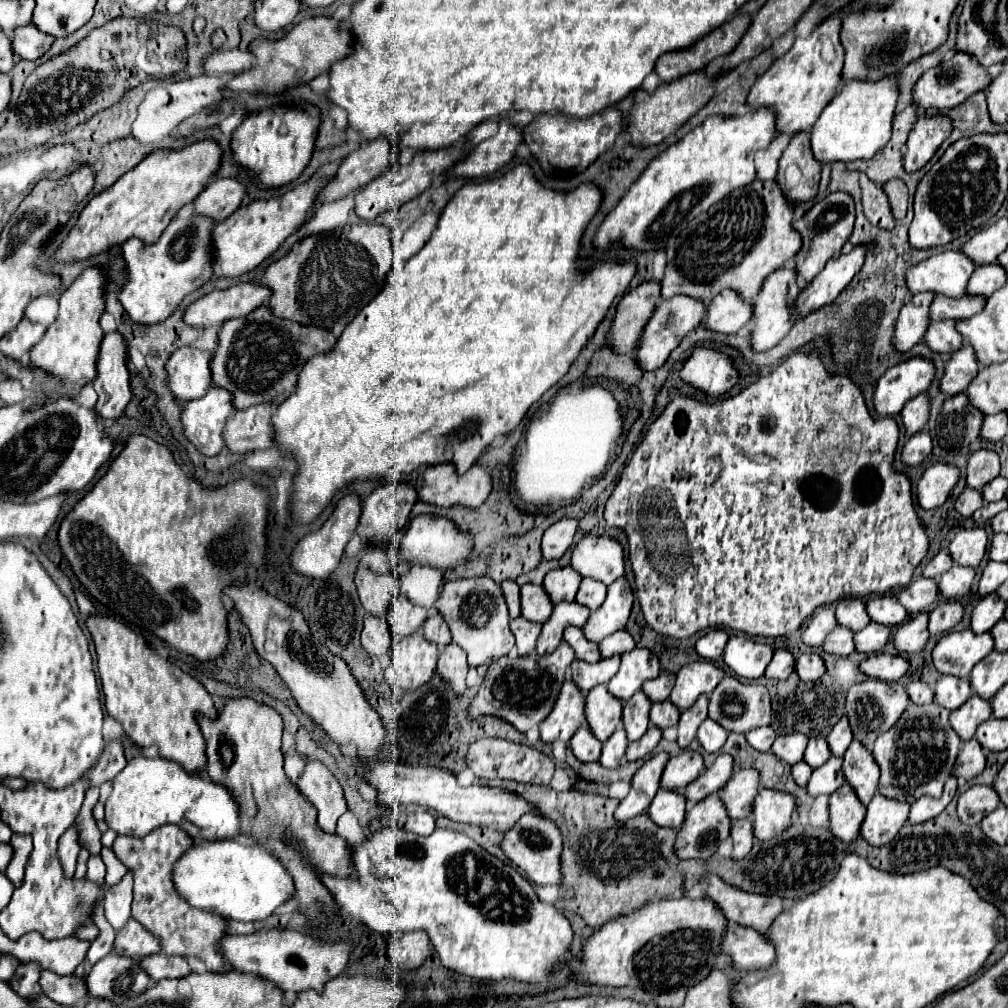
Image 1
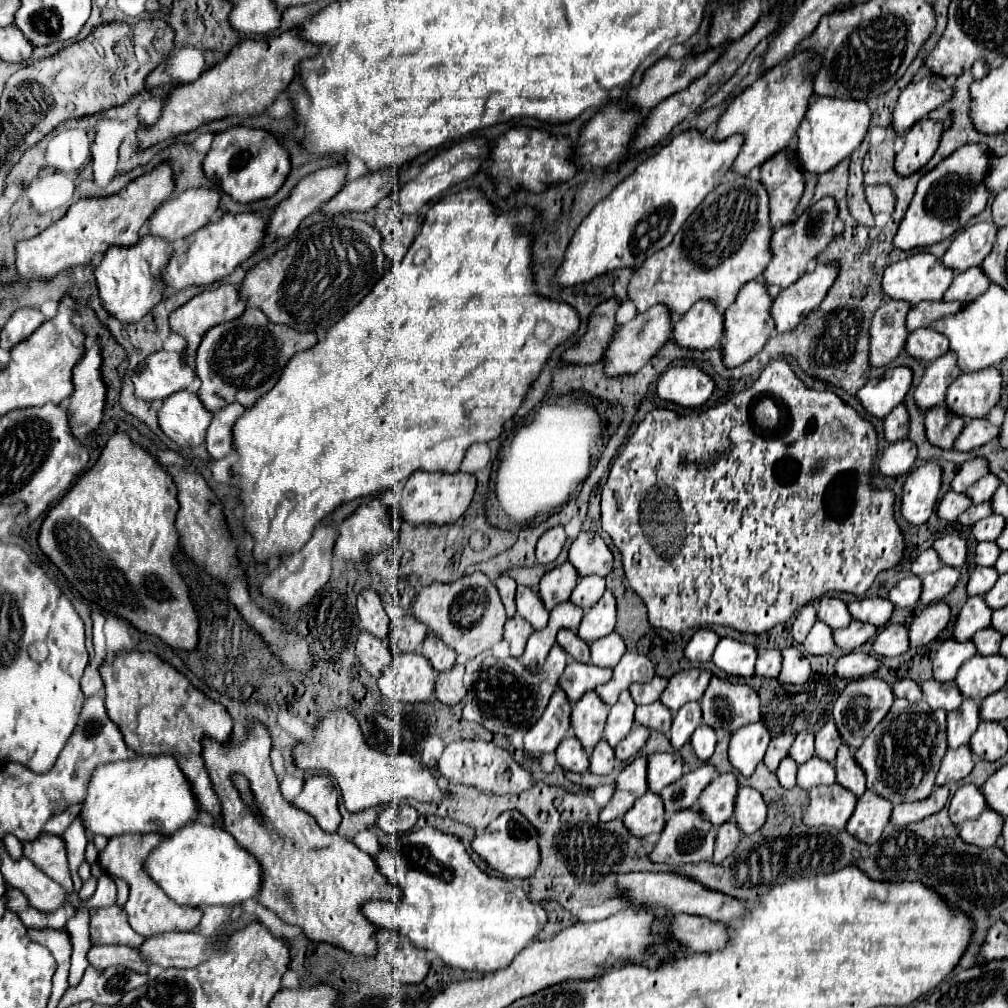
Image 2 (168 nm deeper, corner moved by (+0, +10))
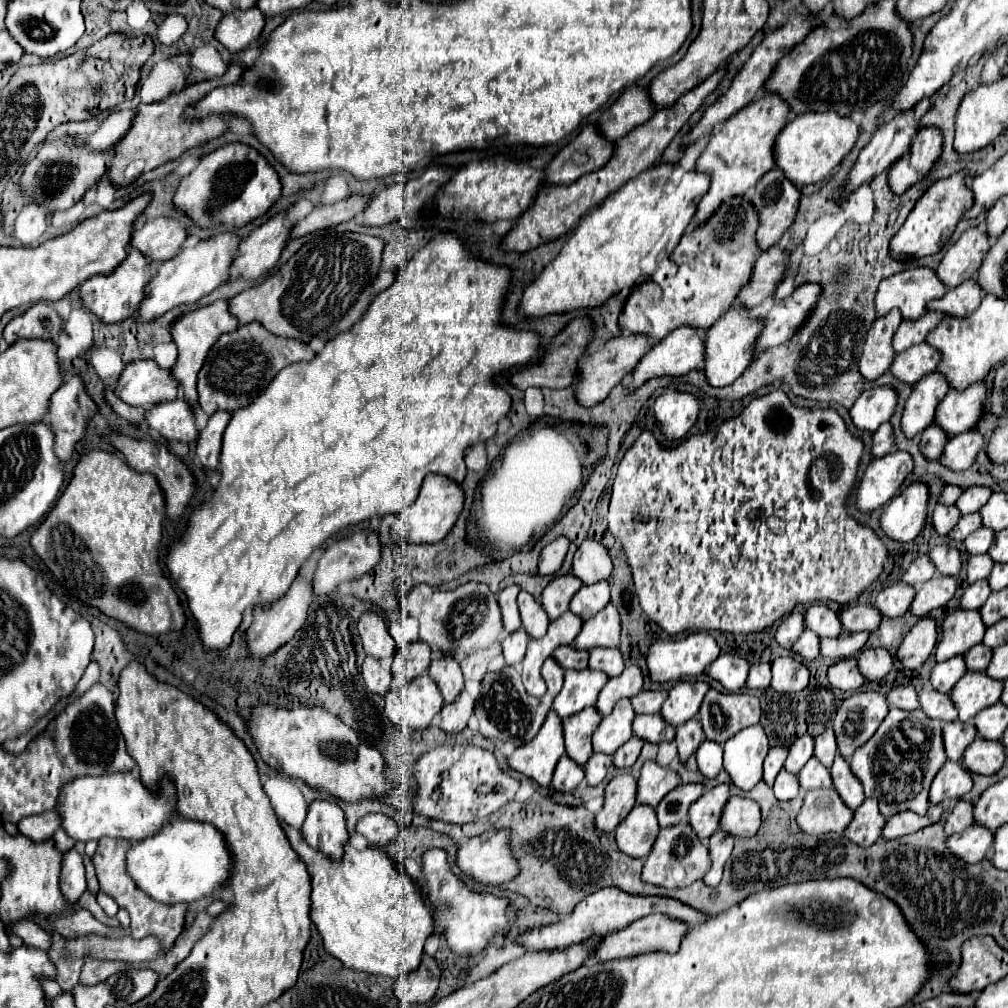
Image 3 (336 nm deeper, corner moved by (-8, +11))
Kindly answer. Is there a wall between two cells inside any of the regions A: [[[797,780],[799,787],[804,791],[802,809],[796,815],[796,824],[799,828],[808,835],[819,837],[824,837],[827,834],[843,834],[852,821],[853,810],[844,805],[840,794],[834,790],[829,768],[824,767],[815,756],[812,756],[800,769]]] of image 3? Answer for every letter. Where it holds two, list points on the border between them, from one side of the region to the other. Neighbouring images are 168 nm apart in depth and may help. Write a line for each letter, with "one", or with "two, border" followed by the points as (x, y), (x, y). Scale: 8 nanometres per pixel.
A: two, border (832, 788), (820, 787), (804, 792)

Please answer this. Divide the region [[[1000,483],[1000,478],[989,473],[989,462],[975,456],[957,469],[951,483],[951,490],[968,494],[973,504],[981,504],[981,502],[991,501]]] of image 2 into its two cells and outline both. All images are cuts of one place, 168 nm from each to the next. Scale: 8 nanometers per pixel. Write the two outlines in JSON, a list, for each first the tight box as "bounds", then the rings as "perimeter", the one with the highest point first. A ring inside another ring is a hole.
[{"bounds":[951,457,989,493],"perimeter":[[[972,457],[963,463],[958,469],[951,483],[951,490],[957,493],[966,493],[972,483],[976,483],[989,473],[989,462],[981,457]]]},{"bounds":[965,473,1000,504],"perimeter":[[[988,473],[983,476],[976,483],[972,483],[972,486],[968,487],[965,494],[968,494],[969,499],[973,501],[973,504],[981,504],[981,502],[991,501],[991,498],[1000,486],[1000,478],[996,475]]]}]

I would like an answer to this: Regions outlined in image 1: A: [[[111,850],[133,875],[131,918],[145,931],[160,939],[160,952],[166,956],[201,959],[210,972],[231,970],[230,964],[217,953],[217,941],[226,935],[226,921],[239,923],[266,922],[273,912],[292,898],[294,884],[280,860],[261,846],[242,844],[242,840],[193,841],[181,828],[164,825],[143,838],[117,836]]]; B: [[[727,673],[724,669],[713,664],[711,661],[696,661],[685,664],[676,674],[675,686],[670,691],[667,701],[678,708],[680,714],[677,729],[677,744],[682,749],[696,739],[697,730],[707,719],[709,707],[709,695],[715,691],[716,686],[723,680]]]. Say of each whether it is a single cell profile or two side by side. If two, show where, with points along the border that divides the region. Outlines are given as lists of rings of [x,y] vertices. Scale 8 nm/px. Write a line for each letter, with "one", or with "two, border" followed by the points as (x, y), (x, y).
A: two, border (193, 841), (169, 869), (172, 888), (176, 895), (193, 909), (219, 913), (227, 919)
B: two, border (707, 696), (702, 694), (690, 707), (681, 713)

